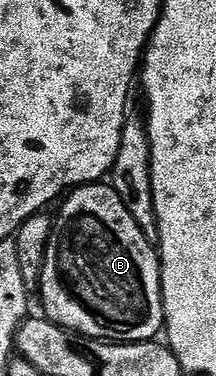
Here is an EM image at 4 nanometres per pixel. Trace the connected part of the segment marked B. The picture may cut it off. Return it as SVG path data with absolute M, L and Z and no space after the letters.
M107 182L86 183L83 187L69 190L59 207L40 270L38 298L44 306L43 318L87 339L107 339L113 343L155 340L164 325L164 302L160 300L160 257L154 243L143 235L121 197Z

